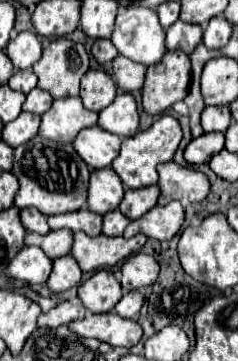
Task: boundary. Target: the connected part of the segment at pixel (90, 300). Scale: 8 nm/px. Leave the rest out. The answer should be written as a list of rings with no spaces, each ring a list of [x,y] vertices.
[[[109,269],[95,271],[81,287],[79,299],[91,313],[107,313],[121,299],[121,285]]]

